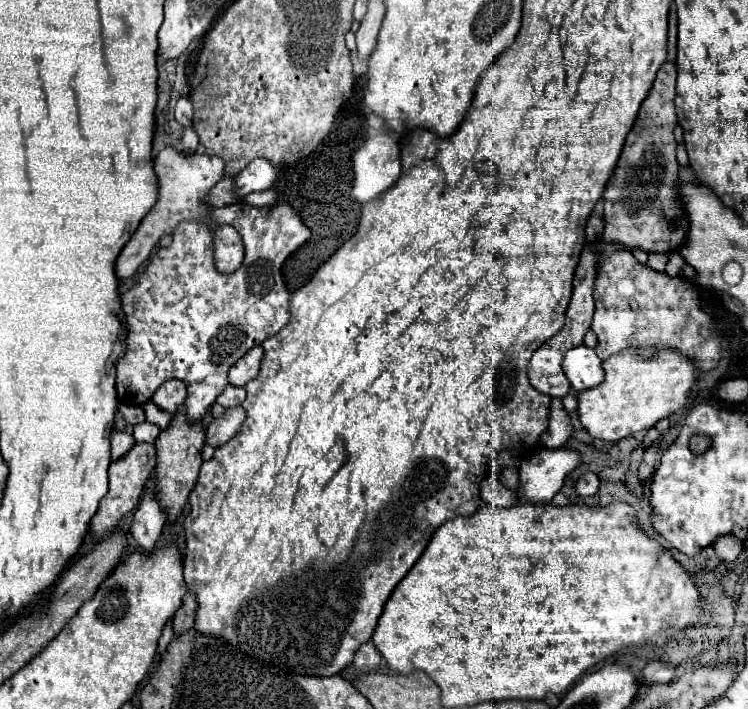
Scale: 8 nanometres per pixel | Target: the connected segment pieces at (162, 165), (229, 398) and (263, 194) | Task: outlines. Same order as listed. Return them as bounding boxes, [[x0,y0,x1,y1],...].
[[116,147,224,279],[218,385,246,409],[244,189,276,207]]

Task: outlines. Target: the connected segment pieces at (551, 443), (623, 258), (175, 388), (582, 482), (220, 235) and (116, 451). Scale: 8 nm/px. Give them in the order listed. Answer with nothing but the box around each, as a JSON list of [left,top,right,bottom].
[[540,399,572,449],[592,237,724,371],[152,379,186,415],[576,473,600,497],[214,225,244,273],[112,431,134,459]]

